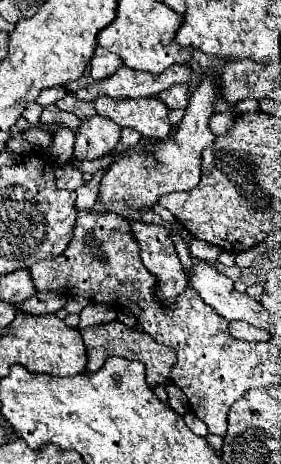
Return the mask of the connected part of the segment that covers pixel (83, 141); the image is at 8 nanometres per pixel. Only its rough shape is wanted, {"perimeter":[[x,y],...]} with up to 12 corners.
{"perimeter":[[94,115],[82,121],[72,157],[100,159],[114,151],[120,127]]}

